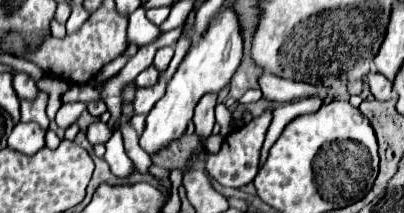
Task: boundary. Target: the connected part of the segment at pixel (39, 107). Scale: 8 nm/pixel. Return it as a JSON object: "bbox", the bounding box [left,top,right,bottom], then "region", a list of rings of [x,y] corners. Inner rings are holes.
{"bbox":[21,92,49,128],"region":[[[39,92],[35,100],[21,100],[21,122],[39,122],[41,128],[49,128],[46,114],[48,94]]]}

